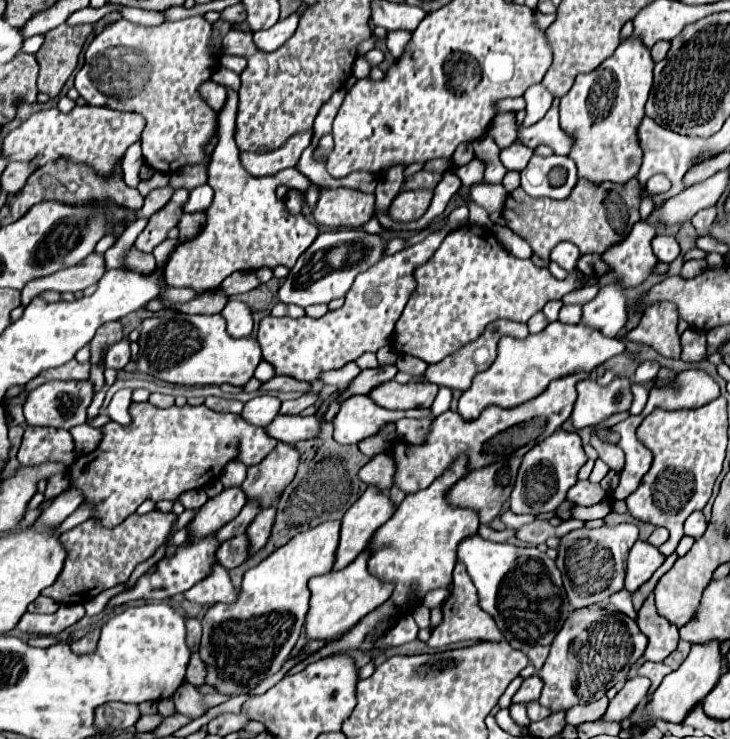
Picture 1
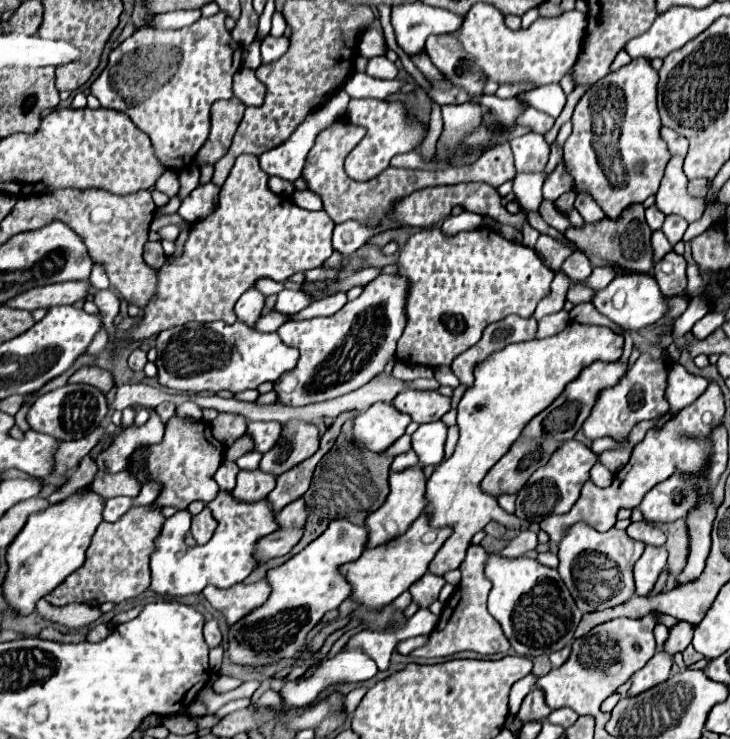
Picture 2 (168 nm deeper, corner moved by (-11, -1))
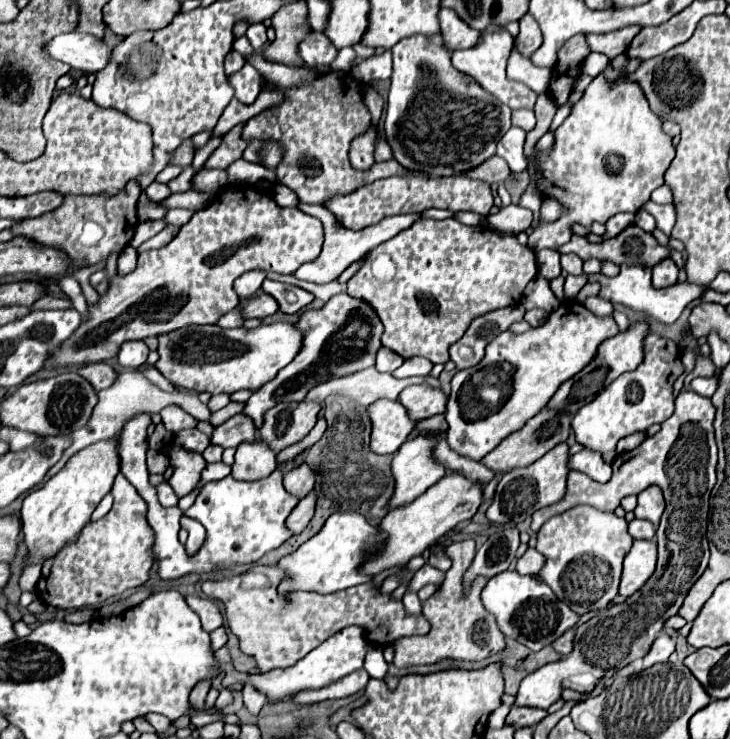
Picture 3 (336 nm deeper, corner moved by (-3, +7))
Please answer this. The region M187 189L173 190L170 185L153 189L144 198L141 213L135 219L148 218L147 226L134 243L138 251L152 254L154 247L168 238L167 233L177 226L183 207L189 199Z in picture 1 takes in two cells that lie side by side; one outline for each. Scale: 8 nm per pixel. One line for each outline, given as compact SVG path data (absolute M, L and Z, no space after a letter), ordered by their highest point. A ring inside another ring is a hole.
M170 185L153 189L144 198L143 206L141 206L141 213L137 213L135 219L149 218L153 213L164 208L165 204L171 200L174 190Z
M176 189L164 208L159 209L148 218L147 226L139 233L134 243L138 251L152 254L154 247L168 238L167 233L177 226L181 215L183 215L183 207L189 199L189 191L187 189Z

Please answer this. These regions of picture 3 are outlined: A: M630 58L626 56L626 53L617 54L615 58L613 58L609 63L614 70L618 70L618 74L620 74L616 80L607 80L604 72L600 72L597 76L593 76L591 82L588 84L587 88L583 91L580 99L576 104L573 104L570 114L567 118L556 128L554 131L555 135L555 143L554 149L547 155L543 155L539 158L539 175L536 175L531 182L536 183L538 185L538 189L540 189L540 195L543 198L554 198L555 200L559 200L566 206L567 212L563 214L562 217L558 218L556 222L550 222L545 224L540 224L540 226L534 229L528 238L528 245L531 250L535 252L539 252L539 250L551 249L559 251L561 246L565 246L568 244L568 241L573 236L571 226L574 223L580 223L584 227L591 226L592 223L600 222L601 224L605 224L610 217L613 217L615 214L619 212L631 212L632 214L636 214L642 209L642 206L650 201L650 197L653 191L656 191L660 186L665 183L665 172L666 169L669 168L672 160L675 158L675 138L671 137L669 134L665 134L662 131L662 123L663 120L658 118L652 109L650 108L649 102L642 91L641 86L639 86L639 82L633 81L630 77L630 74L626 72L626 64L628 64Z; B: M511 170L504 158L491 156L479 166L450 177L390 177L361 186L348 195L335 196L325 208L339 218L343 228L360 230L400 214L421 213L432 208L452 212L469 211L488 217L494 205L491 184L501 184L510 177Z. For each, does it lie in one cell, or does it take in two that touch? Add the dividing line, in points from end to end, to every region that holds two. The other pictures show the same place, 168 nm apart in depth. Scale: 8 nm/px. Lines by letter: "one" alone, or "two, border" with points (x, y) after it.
A: one
B: two, border (458, 175), (479, 179), (490, 184)

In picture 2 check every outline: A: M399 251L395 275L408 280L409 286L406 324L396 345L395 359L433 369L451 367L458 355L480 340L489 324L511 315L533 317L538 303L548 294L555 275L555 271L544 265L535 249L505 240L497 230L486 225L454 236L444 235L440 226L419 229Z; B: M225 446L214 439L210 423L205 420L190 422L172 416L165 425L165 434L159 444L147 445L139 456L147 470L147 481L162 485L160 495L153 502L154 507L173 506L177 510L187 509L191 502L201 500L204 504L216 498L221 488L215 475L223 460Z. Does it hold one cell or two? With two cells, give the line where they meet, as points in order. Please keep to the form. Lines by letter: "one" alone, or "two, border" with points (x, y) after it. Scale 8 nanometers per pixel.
A: one
B: one

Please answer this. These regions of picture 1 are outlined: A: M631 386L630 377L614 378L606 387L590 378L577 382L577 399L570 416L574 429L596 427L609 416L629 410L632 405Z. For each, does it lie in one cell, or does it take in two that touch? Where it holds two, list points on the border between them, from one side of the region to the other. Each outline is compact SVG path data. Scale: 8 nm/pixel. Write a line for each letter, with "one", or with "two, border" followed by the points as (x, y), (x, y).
A: one

